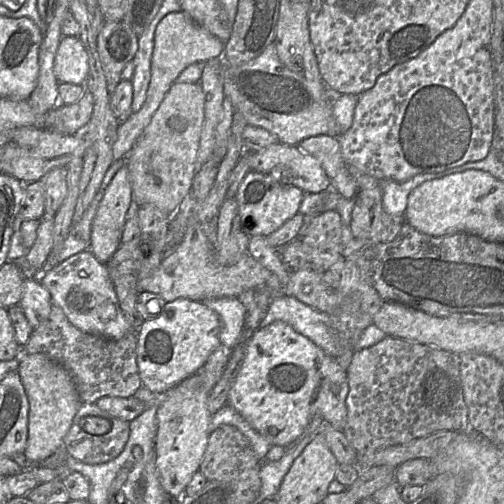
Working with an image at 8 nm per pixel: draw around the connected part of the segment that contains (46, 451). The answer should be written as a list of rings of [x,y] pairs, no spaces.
[[[24,353],[17,372],[29,402],[28,439],[24,455],[28,465],[38,465],[63,446],[63,439],[83,401],[68,370],[45,354]]]

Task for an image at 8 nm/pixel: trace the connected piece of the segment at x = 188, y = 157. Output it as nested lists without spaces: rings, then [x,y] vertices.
[[[173,83],[150,123],[136,140],[132,150],[125,158],[132,186],[132,201],[139,206],[155,205],[160,210],[171,213],[191,191],[197,163],[200,135],[204,122],[205,94],[200,83]]]

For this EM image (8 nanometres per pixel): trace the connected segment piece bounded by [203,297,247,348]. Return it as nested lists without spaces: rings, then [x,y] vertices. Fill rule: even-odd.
[[[237,297],[209,298],[204,304],[221,320],[219,339],[223,345],[233,348],[243,339],[246,306]]]

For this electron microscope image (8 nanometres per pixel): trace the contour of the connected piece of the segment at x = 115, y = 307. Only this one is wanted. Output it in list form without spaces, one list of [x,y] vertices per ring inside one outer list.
[[[91,250],[70,256],[36,278],[49,291],[53,304],[62,308],[70,322],[82,331],[118,340],[130,332],[137,334],[120,307],[114,283],[106,264],[99,262]]]

